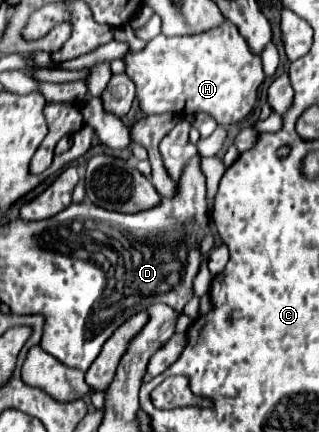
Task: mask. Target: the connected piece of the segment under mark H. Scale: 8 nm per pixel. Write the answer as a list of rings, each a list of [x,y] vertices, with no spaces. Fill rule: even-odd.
[[[231,21],[191,37],[157,35],[143,51],[129,51],[123,61],[127,75],[137,85],[139,107],[145,115],[173,113],[187,117],[203,111],[219,125],[231,125],[245,119],[253,111],[259,87],[267,79],[261,55],[251,53],[245,37]]]

